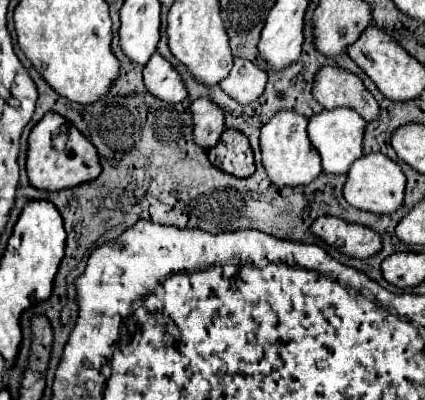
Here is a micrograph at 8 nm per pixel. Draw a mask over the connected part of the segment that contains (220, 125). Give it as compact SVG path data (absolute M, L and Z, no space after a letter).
M206 98L192 102L190 112L194 126L192 132L194 144L202 146L204 150L212 148L220 140L220 134L224 132L224 114Z

